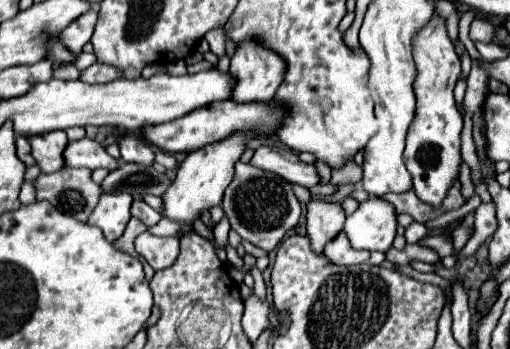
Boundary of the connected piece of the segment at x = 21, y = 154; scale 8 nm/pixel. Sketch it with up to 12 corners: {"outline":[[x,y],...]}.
{"outline":[[24,136],[16,138],[18,158],[32,166],[34,158],[30,154],[30,144]]}

